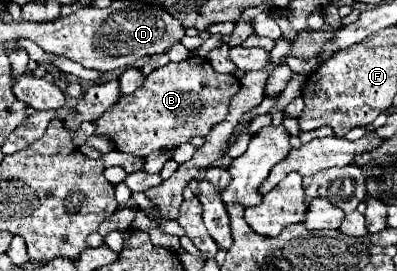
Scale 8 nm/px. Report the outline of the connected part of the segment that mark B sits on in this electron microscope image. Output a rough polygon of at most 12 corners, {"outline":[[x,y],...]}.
{"outline":[[204,57],[154,69],[94,123],[148,157],[206,137],[240,83]]}

